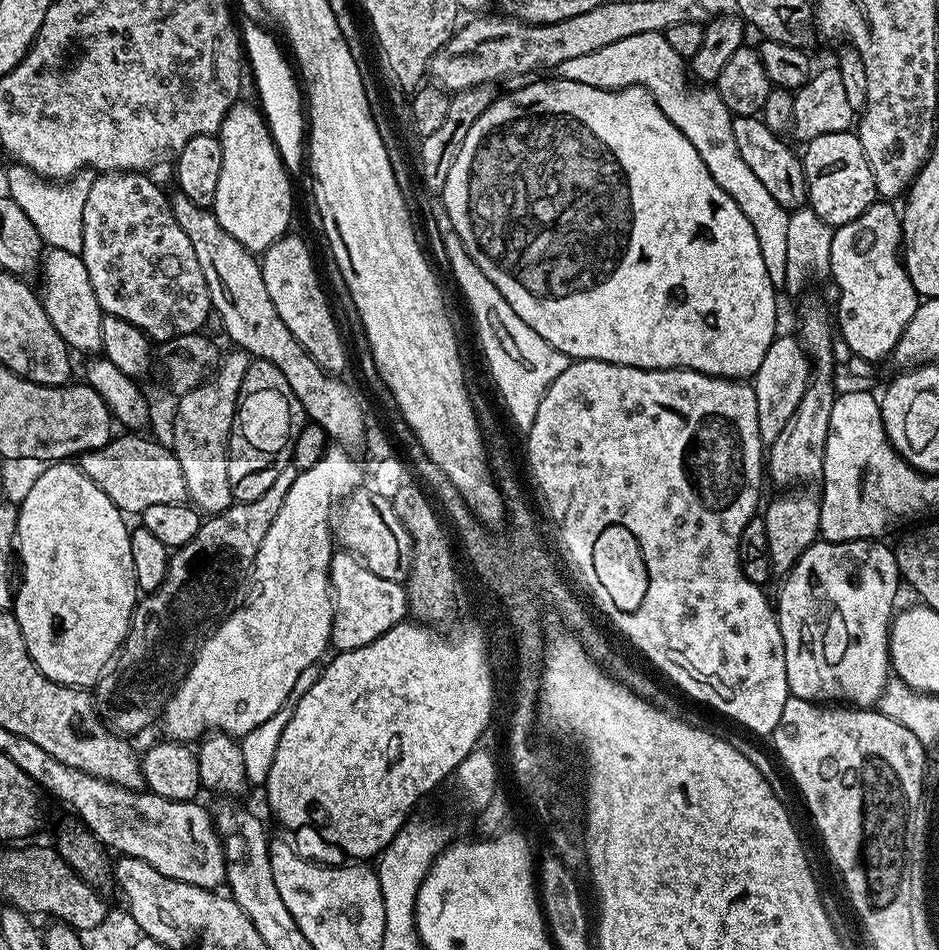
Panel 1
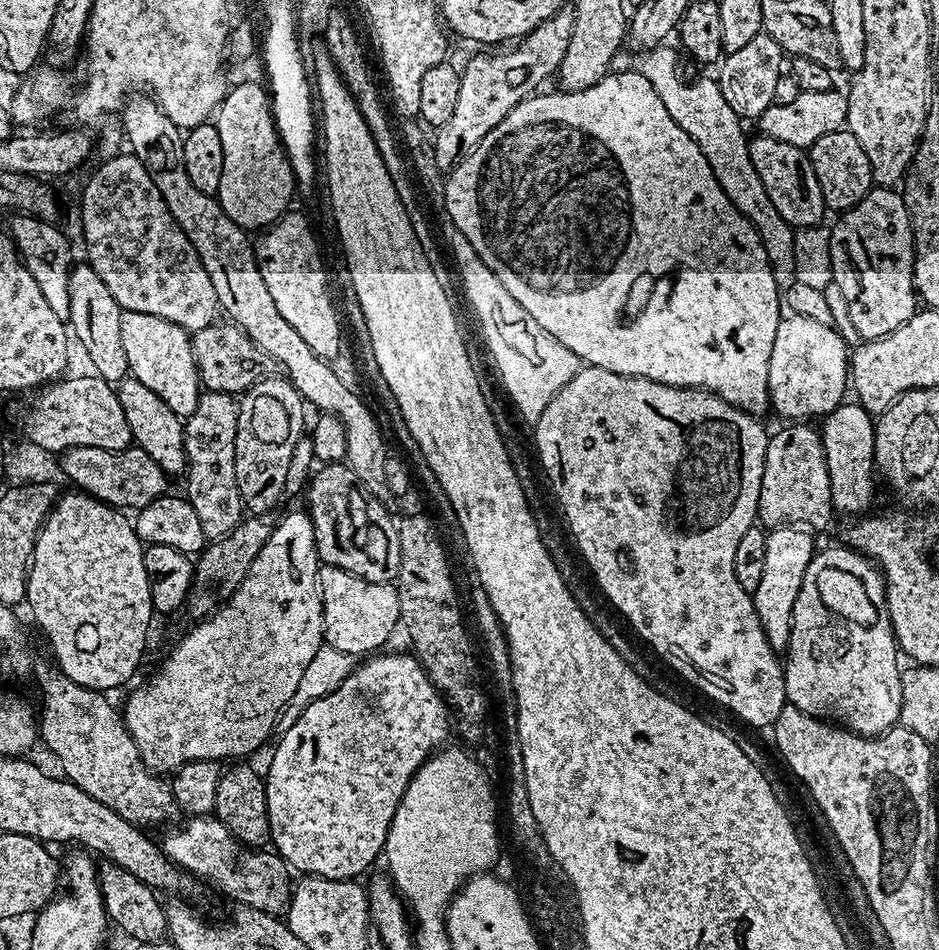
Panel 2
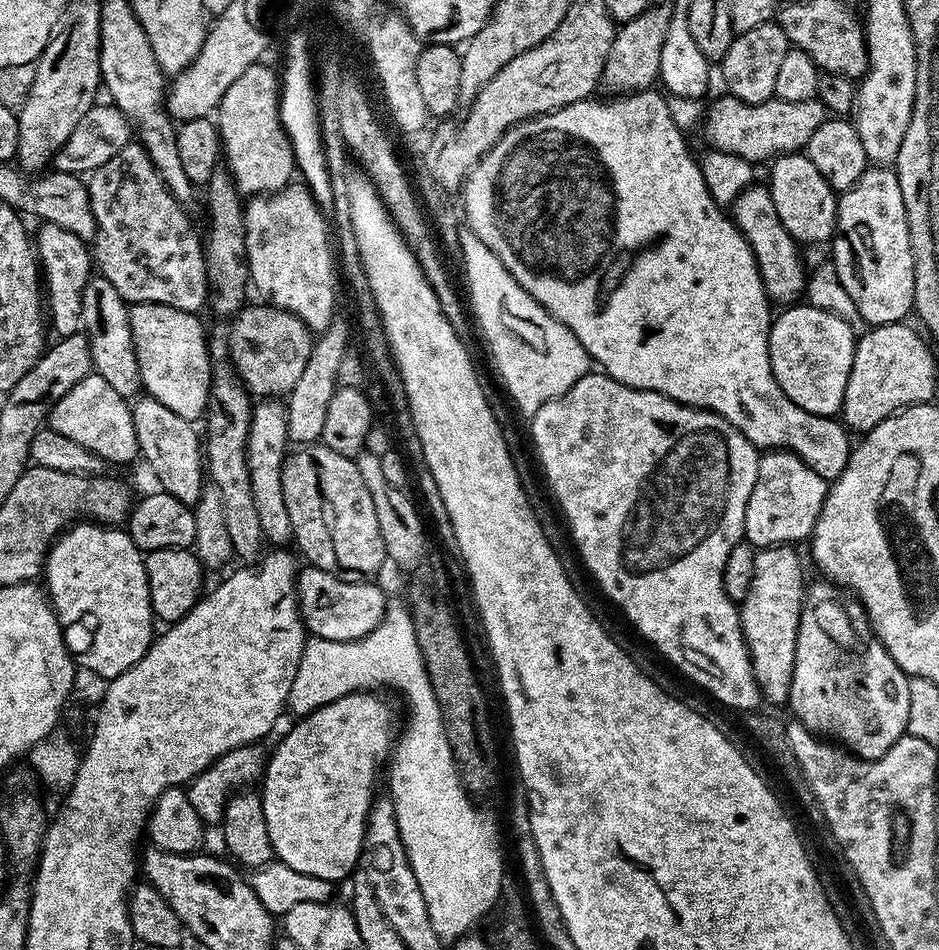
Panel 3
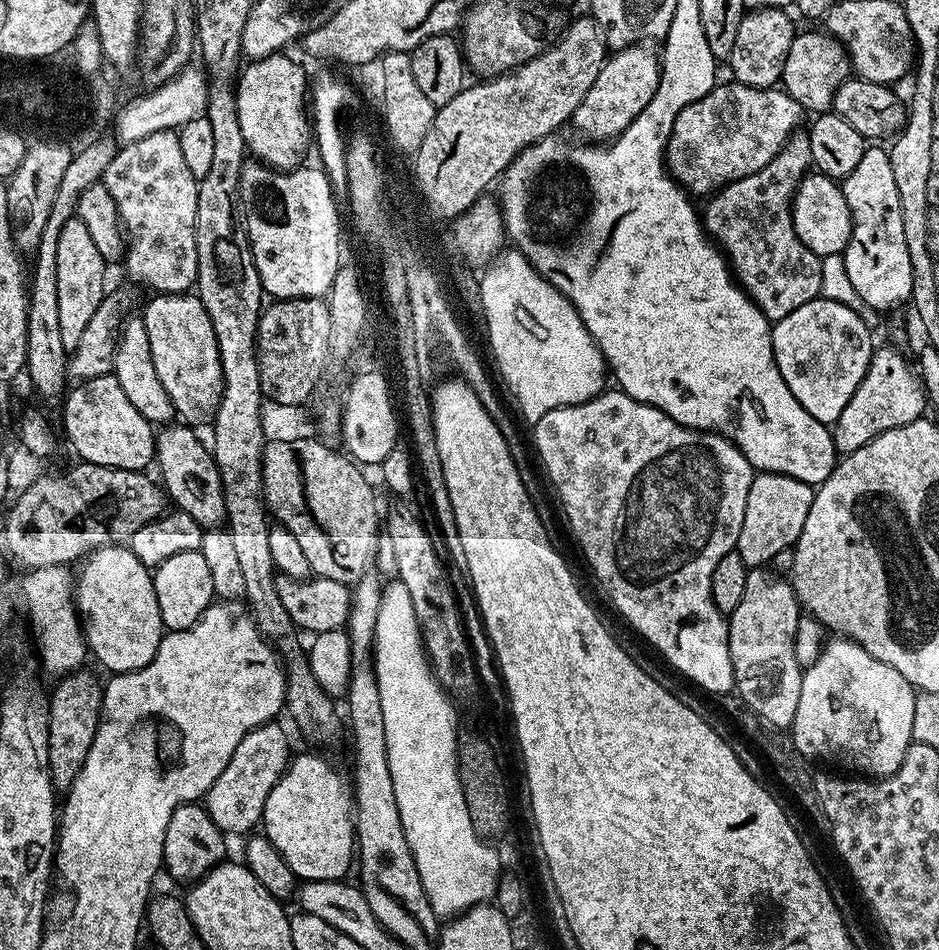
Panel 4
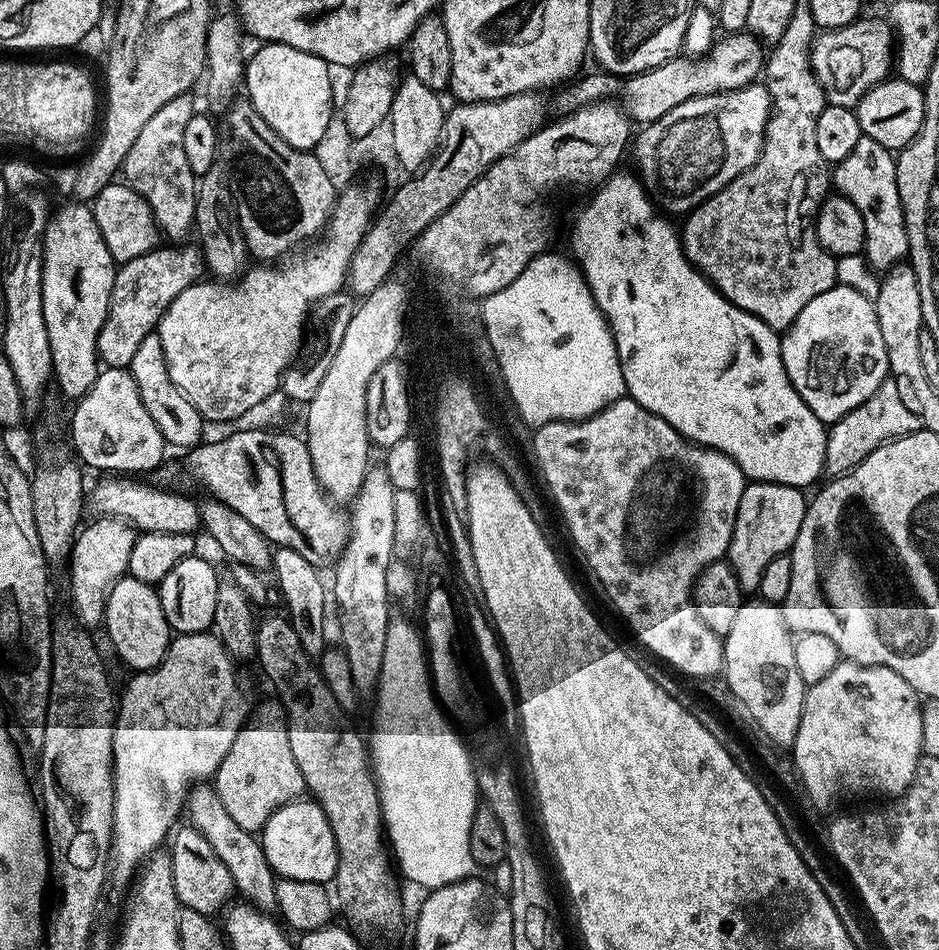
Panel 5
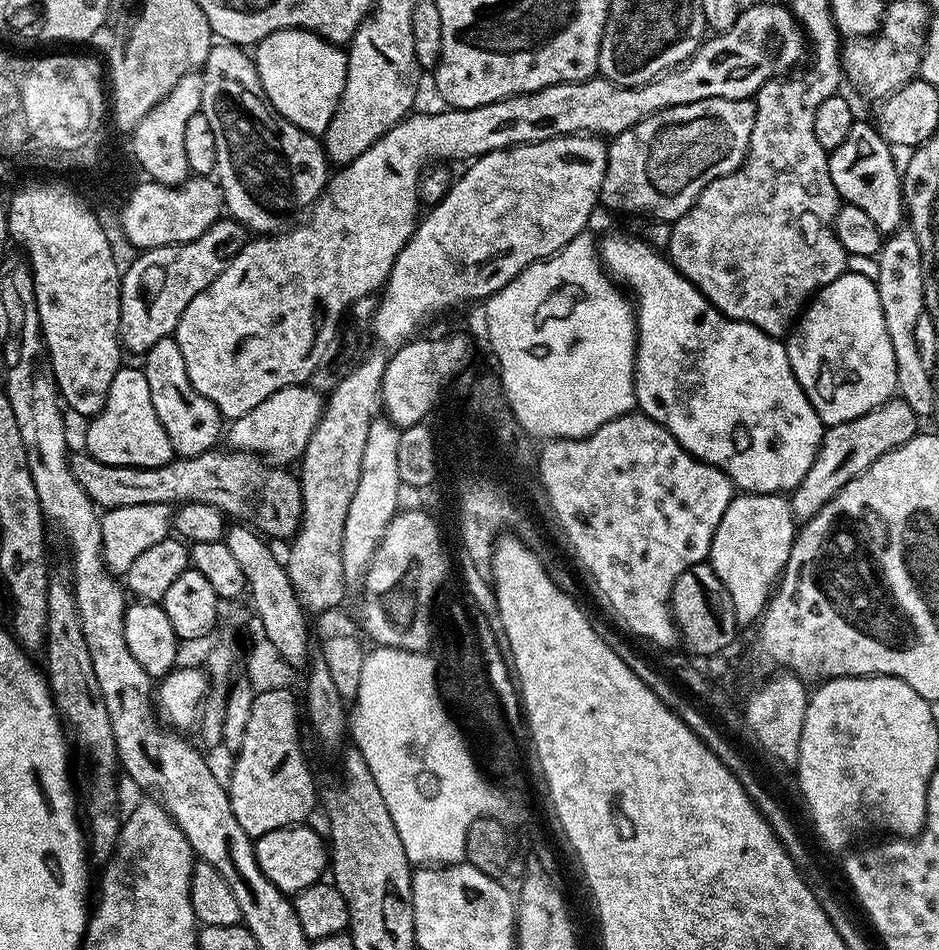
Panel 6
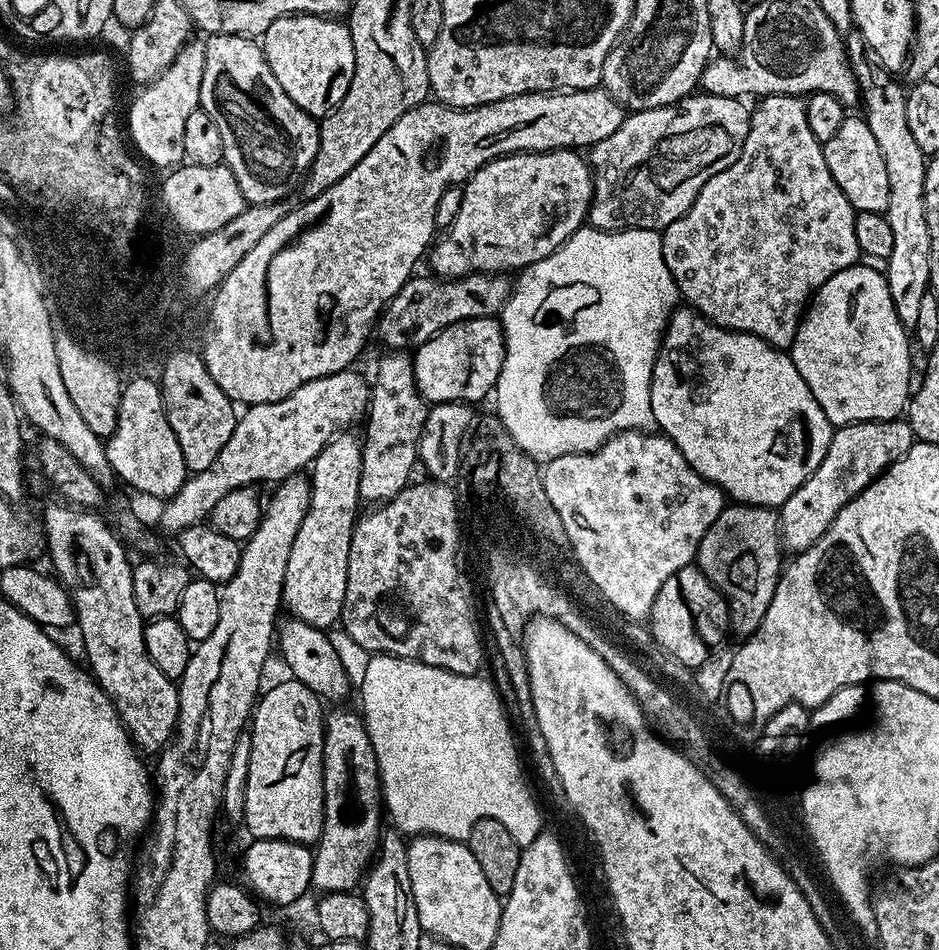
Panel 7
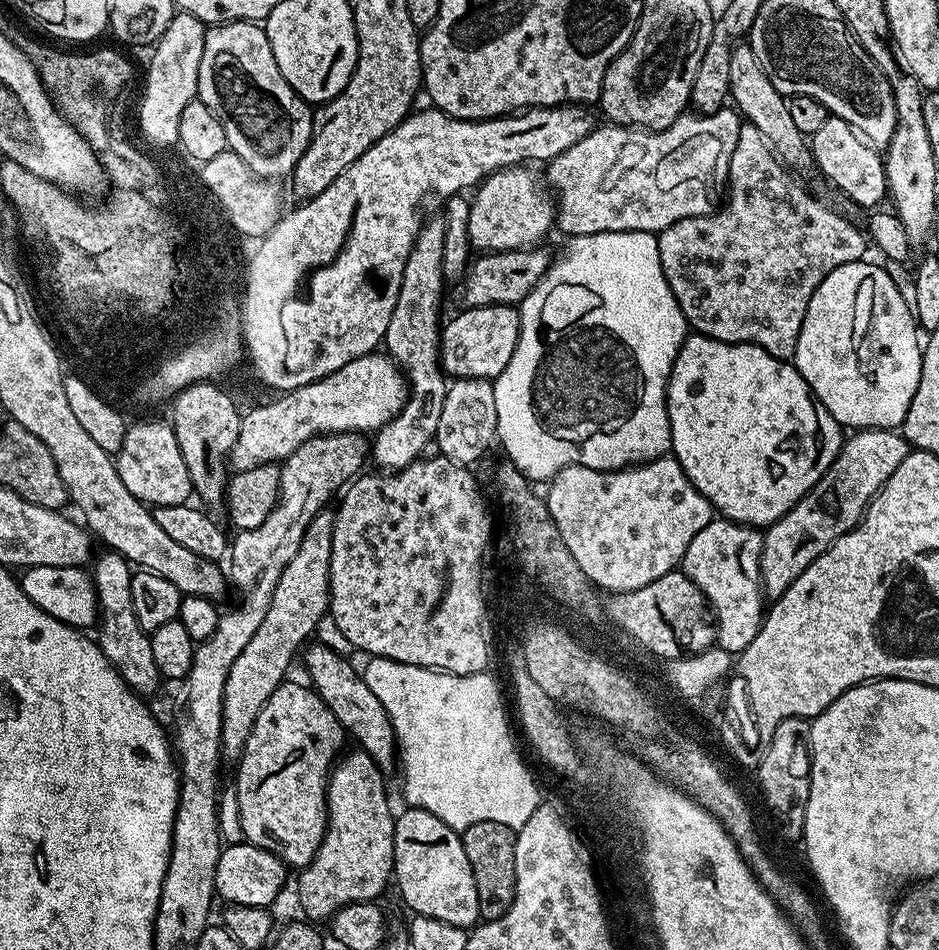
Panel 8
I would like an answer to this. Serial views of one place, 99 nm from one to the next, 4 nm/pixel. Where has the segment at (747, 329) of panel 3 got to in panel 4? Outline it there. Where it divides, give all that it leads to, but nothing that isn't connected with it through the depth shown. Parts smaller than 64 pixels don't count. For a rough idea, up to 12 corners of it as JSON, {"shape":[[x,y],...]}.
{"shape":[[611,142],[498,181],[507,239],[619,391],[818,486],[838,453],[666,167]]}

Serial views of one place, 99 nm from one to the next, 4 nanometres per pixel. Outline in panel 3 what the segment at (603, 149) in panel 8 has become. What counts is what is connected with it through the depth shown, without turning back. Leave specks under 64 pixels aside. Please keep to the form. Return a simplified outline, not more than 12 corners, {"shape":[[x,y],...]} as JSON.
{"shape":[[729,94],[702,129],[749,162],[807,149],[818,99],[750,105]]}

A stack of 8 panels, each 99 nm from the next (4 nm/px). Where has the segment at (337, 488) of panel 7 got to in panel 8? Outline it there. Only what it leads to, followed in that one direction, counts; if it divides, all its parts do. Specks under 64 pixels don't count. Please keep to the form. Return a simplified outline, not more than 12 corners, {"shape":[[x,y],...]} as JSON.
{"shape":[[318,513],[230,668],[222,756],[329,615],[335,515]]}

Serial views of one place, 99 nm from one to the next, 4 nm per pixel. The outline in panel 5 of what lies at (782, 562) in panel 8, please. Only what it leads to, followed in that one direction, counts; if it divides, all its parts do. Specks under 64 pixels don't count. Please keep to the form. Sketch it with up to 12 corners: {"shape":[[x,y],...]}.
{"shape":[[884,380],[831,421],[824,472],[845,476],[878,446],[919,432]]}

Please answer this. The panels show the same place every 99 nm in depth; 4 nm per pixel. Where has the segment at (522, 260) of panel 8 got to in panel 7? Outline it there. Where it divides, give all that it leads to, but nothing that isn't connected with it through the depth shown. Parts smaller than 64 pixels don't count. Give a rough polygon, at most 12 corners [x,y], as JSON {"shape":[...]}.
{"shape":[[503,273],[413,275],[376,323],[389,349],[497,317]]}

